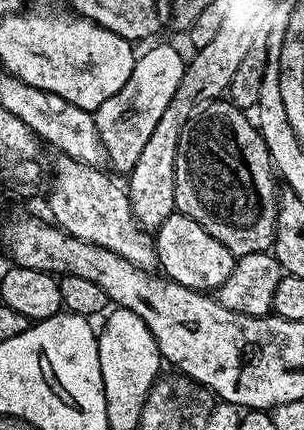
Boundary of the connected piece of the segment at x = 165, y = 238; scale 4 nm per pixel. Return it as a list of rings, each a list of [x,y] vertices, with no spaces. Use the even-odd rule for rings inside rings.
[[[179,213],[162,221],[154,233],[154,242],[159,270],[178,285],[195,291],[215,292],[226,281],[226,277],[230,277],[237,261],[237,256],[232,255],[222,241],[210,237],[210,233],[206,233],[198,221]]]

